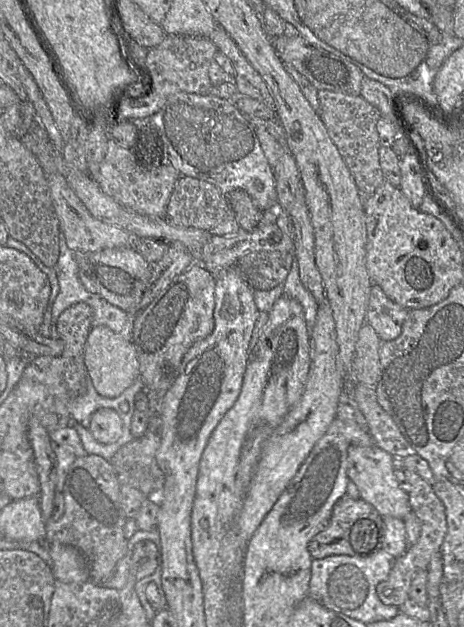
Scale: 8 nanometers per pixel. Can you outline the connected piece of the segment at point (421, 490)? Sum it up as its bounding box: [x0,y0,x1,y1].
[378,469,447,607]

